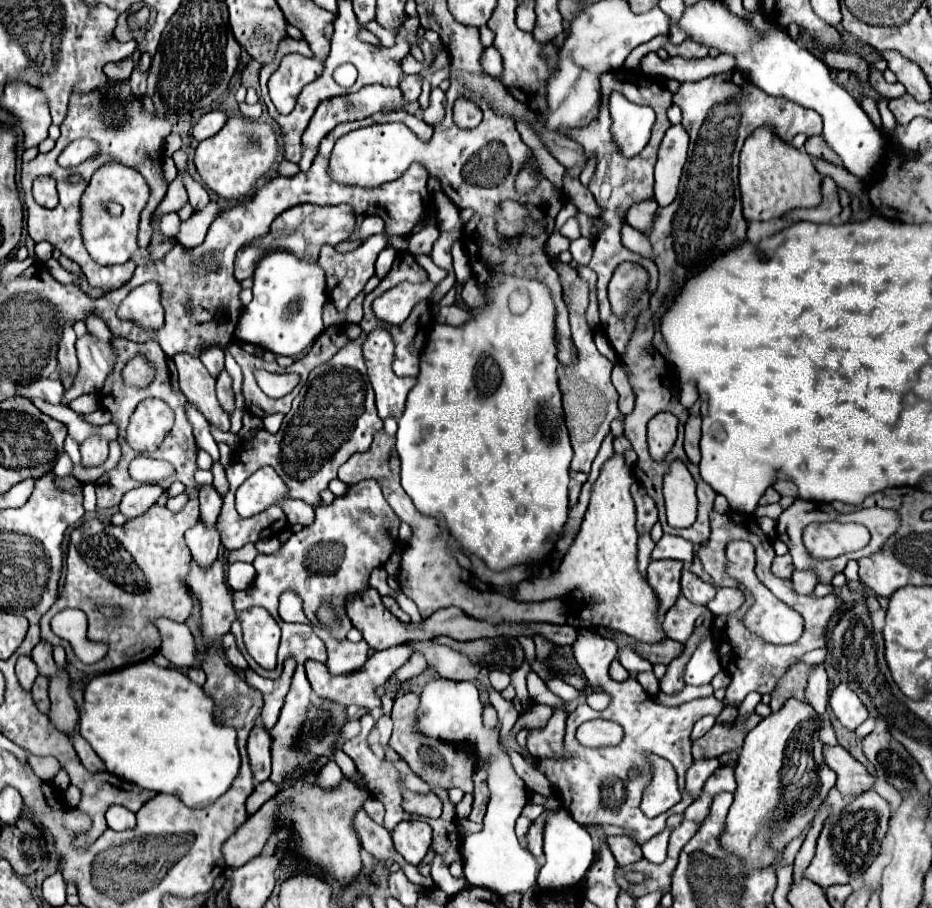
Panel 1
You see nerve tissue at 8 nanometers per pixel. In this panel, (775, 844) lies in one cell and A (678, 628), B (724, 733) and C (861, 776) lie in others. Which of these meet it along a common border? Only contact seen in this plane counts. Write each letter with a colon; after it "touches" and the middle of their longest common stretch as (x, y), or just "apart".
A: apart
B: touches (747, 733)
C: touches (824, 760)

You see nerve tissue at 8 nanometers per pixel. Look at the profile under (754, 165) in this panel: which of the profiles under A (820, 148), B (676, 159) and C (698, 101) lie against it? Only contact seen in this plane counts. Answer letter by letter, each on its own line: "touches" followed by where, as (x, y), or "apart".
A: touches (808, 153)
B: apart
C: touches (738, 163)

